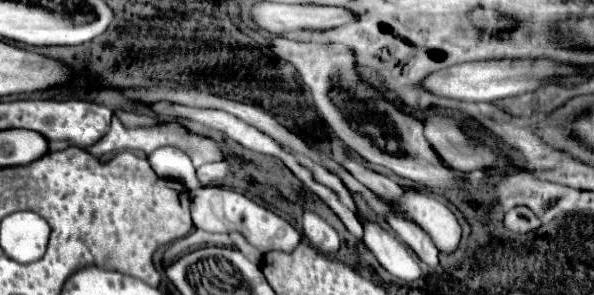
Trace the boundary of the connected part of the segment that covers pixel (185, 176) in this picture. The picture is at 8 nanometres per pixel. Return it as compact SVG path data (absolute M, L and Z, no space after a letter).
M173 146L157 148L149 156L149 164L159 178L177 180L177 182L185 184L189 190L199 186L199 182L195 178L195 168L193 168L189 156L185 152L181 152L179 148L173 148Z

